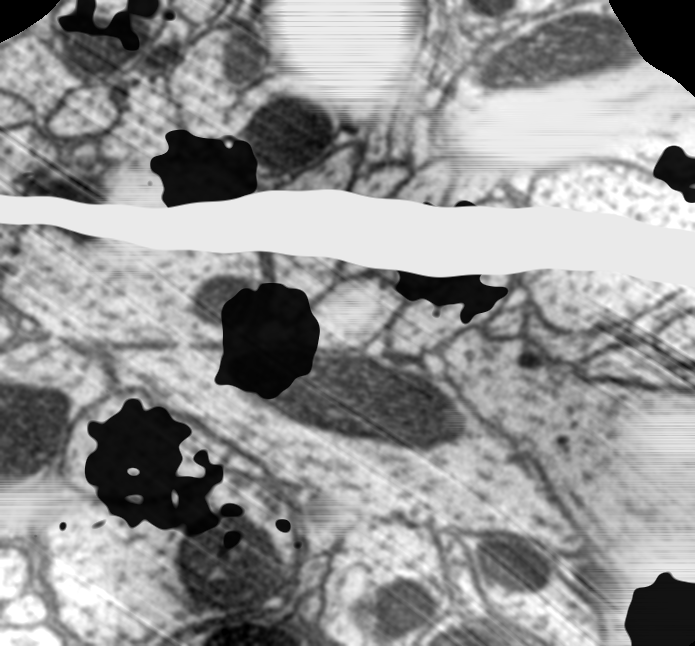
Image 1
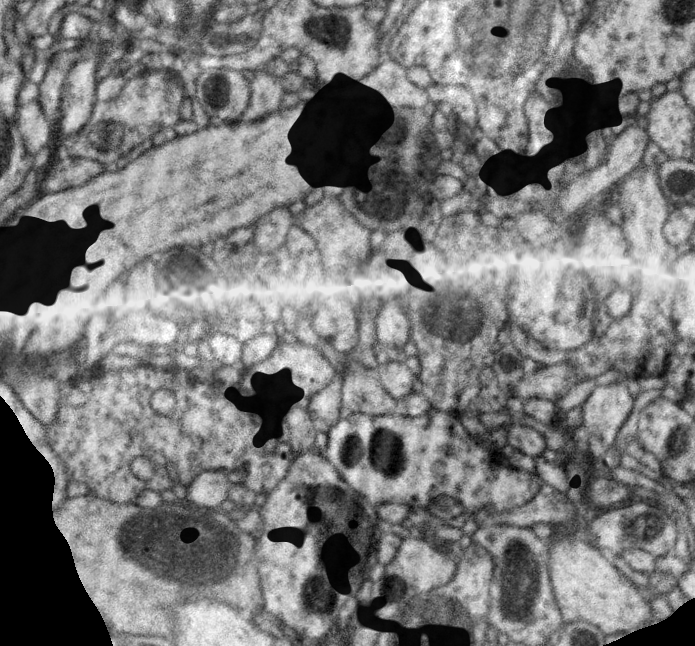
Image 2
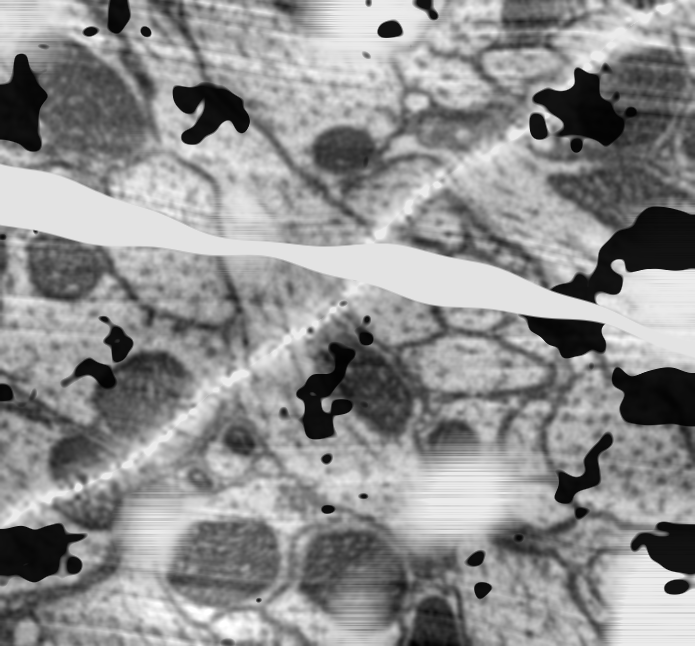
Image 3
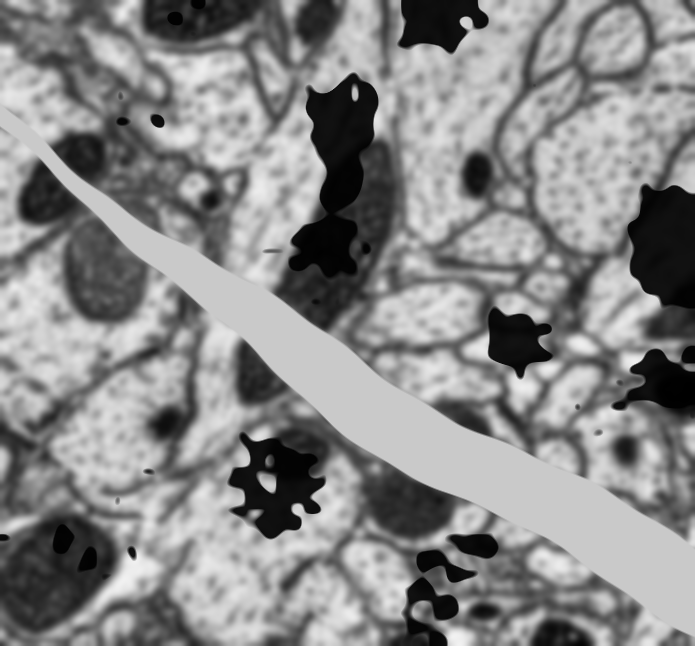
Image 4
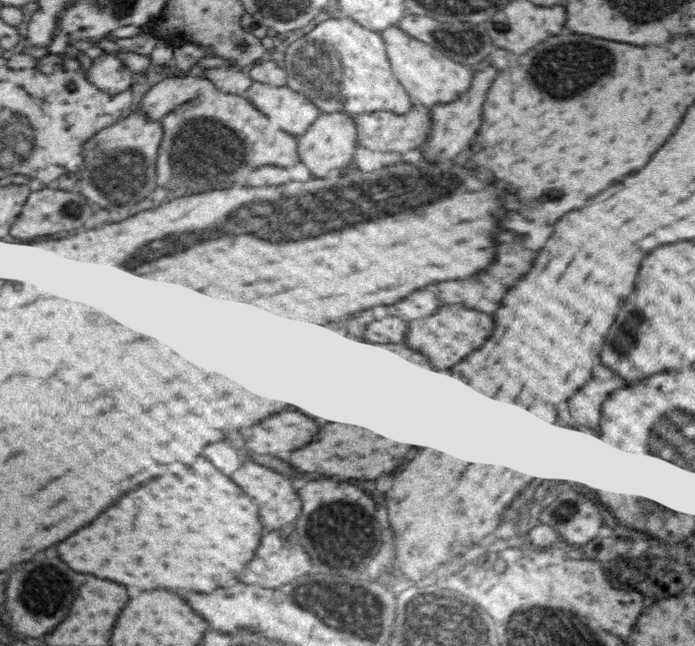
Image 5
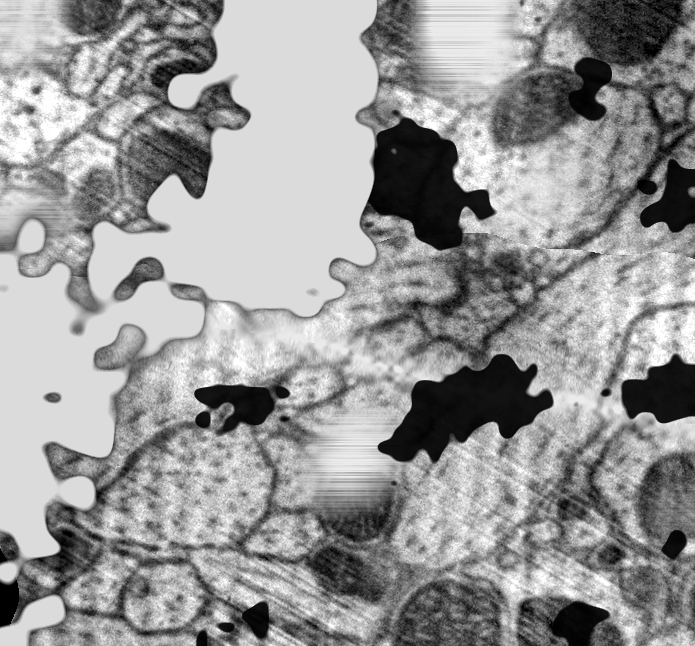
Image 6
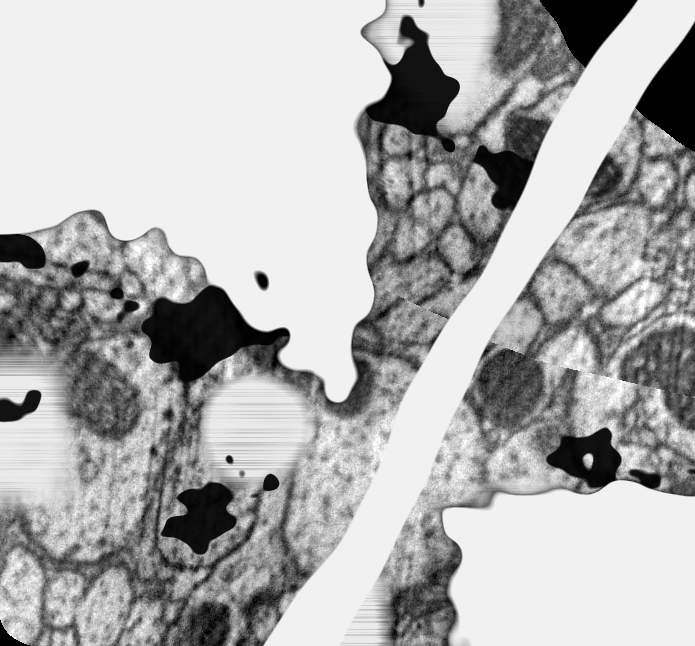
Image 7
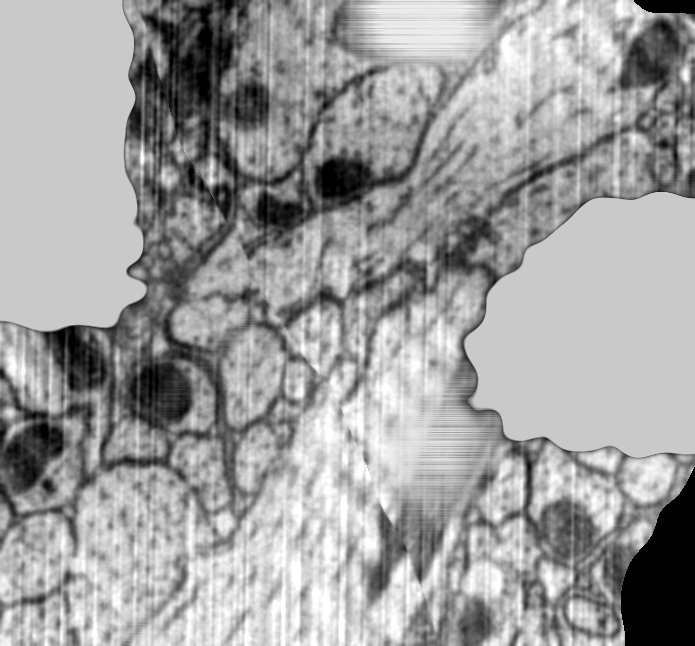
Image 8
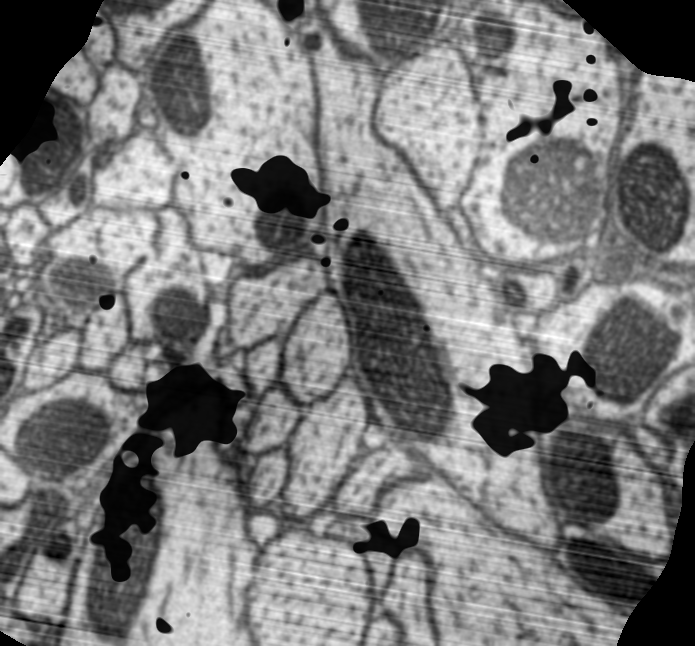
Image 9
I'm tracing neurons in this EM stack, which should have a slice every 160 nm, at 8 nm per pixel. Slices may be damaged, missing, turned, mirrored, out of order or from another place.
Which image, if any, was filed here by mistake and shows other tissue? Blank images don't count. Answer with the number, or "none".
2

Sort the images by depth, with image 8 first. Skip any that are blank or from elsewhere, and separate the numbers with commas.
8, 5, 6, 3, 9, 1, 4, 7

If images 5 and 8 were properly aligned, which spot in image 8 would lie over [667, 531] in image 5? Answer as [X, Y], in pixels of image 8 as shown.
[198, 112]

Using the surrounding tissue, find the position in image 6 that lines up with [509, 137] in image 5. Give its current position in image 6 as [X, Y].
[481, 173]

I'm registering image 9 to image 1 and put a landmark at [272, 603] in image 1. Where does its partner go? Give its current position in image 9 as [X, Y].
[598, 247]

